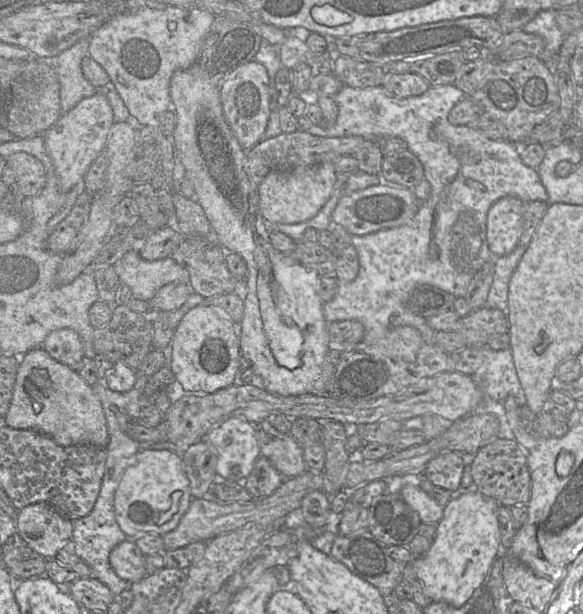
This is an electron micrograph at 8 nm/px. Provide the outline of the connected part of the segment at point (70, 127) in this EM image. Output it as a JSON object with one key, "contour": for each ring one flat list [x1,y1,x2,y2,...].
{"contour":[[99,91,82,99,44,132,45,146,62,192,68,192,75,184,84,180,91,163,104,151,113,123,109,101,105,93]]}

